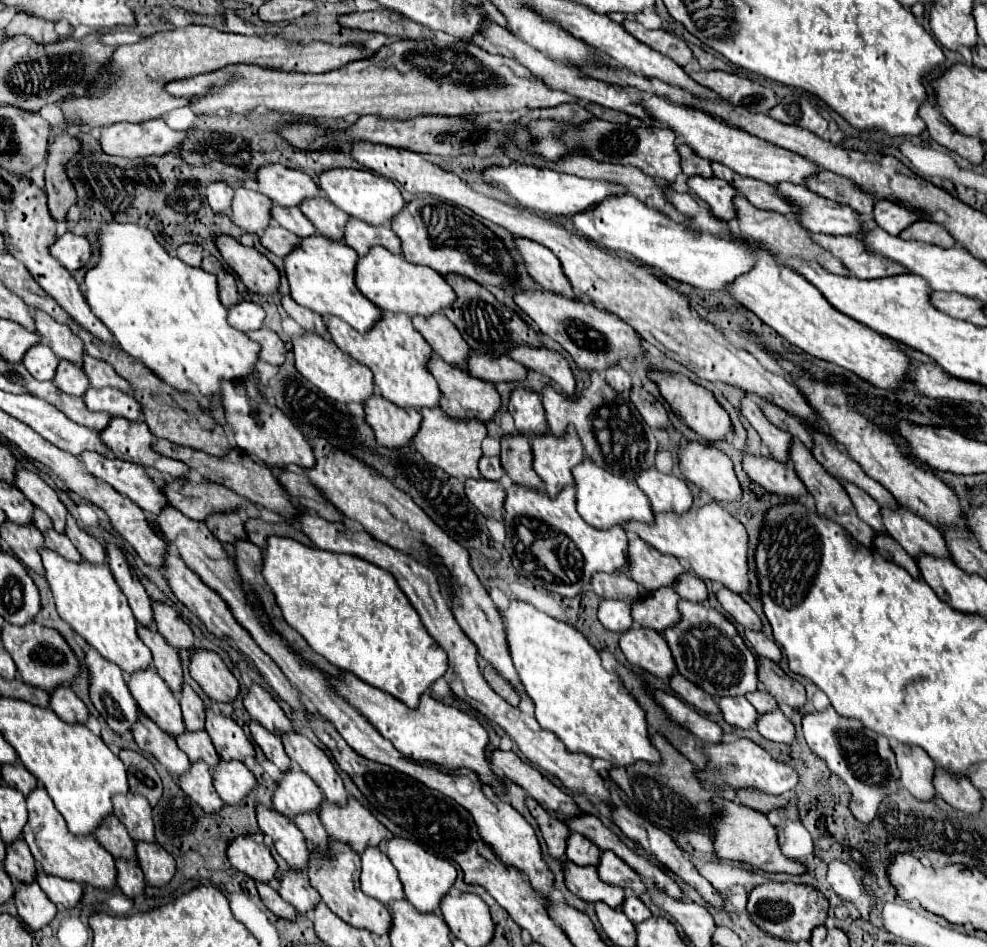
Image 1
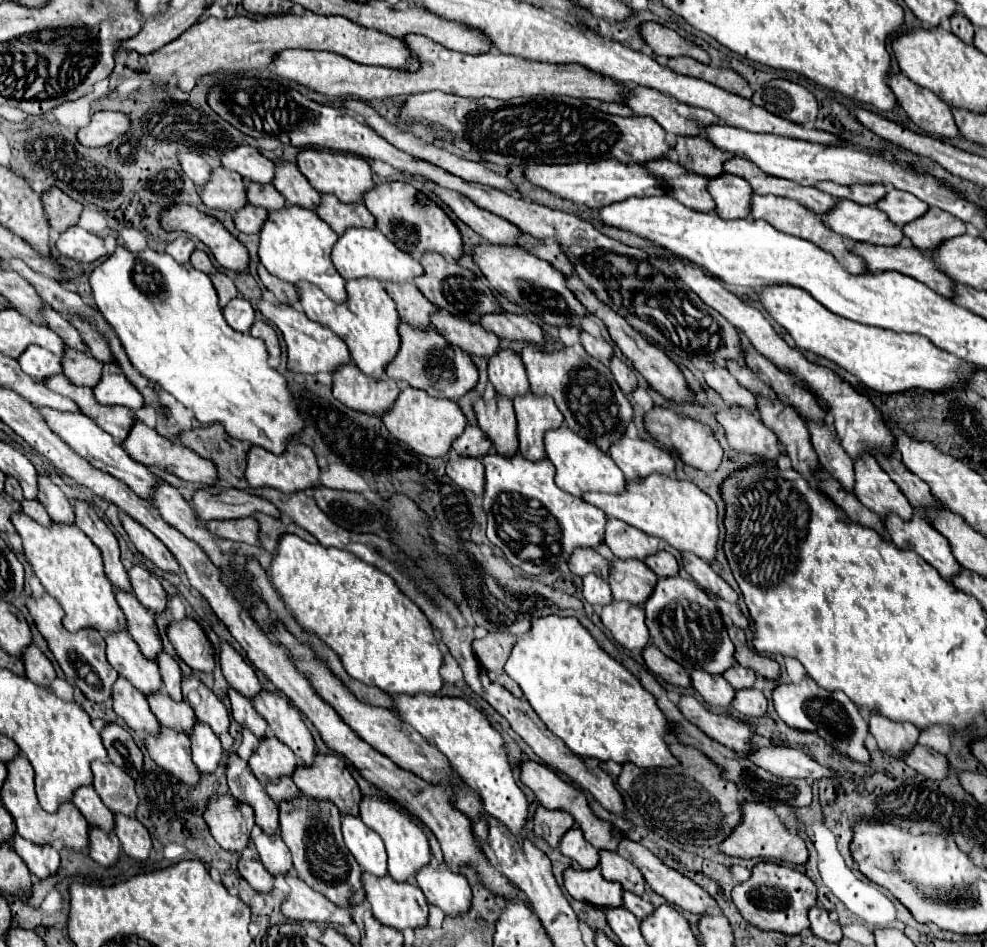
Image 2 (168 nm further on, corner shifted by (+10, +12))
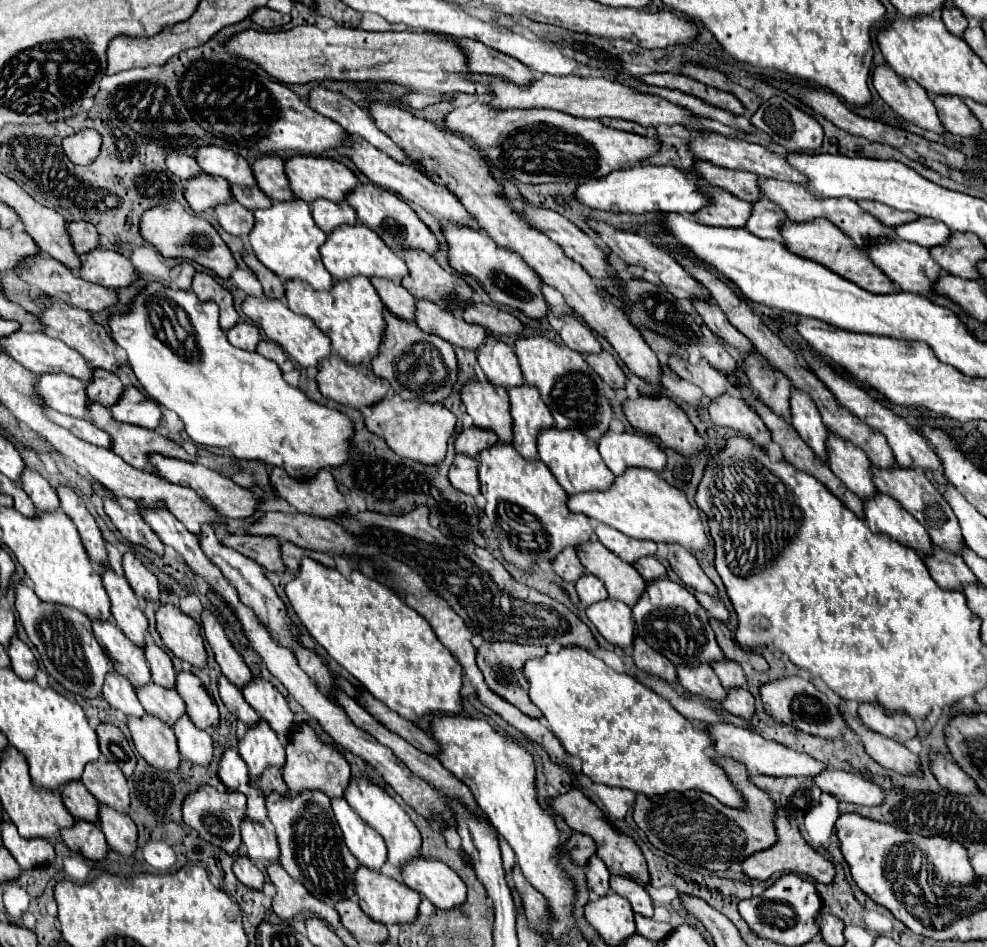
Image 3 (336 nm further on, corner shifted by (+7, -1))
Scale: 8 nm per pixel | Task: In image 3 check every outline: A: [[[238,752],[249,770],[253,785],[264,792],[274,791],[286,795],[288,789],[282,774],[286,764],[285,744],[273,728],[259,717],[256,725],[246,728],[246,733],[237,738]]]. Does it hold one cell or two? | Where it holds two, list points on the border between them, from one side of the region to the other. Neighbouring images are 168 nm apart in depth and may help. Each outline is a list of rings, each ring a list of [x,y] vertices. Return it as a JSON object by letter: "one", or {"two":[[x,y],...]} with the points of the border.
{"A":{"two":[[281,769],[278,766],[268,766],[256,779]]}}

